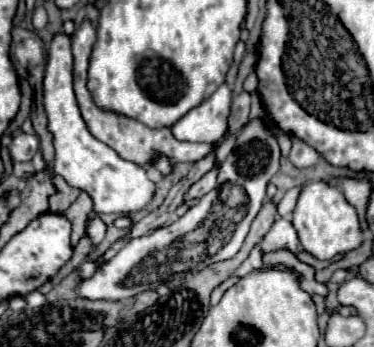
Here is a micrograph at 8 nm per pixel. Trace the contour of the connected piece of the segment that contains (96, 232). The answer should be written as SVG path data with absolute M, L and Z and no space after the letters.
M87 219L87 223L85 223L85 235L91 239L93 247L97 247L103 241L105 229L107 227L105 227L105 223L101 219Z

